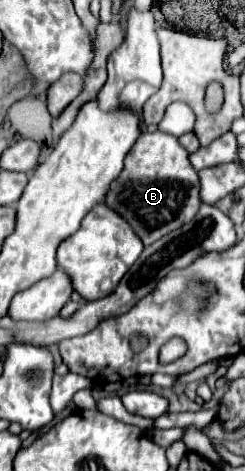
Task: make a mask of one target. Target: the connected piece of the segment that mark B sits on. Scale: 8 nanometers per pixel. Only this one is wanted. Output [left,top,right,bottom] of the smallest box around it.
[104,131,202,247]

